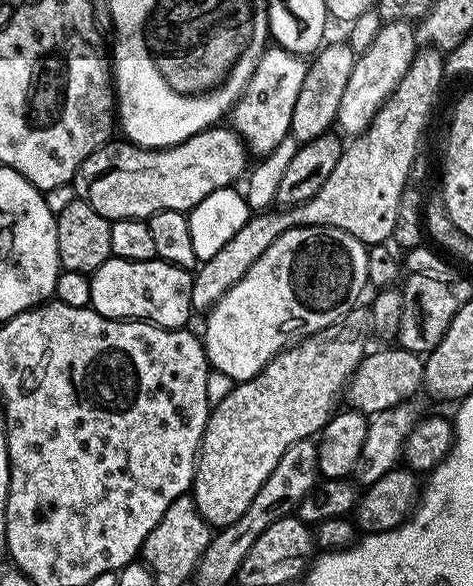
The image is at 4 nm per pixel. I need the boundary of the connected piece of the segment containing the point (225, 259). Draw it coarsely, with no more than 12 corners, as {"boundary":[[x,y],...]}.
{"boundary":[[424,46],[314,198],[260,210],[195,269],[207,313],[291,228],[392,240],[446,77]]}

